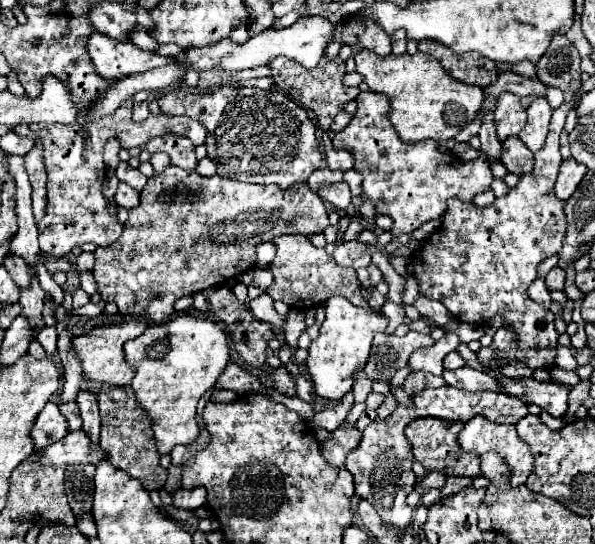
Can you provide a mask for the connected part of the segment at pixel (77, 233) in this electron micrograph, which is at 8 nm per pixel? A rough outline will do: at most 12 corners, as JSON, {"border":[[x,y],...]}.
{"border":[[133,102],[97,122],[29,126],[43,142],[41,252],[109,246],[123,226],[101,184],[109,138],[124,149],[205,128]]}

